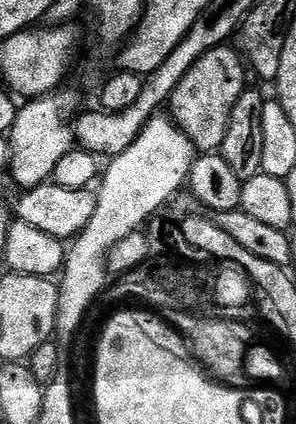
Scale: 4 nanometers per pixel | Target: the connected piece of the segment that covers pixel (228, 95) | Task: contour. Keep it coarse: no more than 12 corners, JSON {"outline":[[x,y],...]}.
{"outline":[[235,47],[198,58],[170,119],[201,153],[223,149],[246,91]]}

